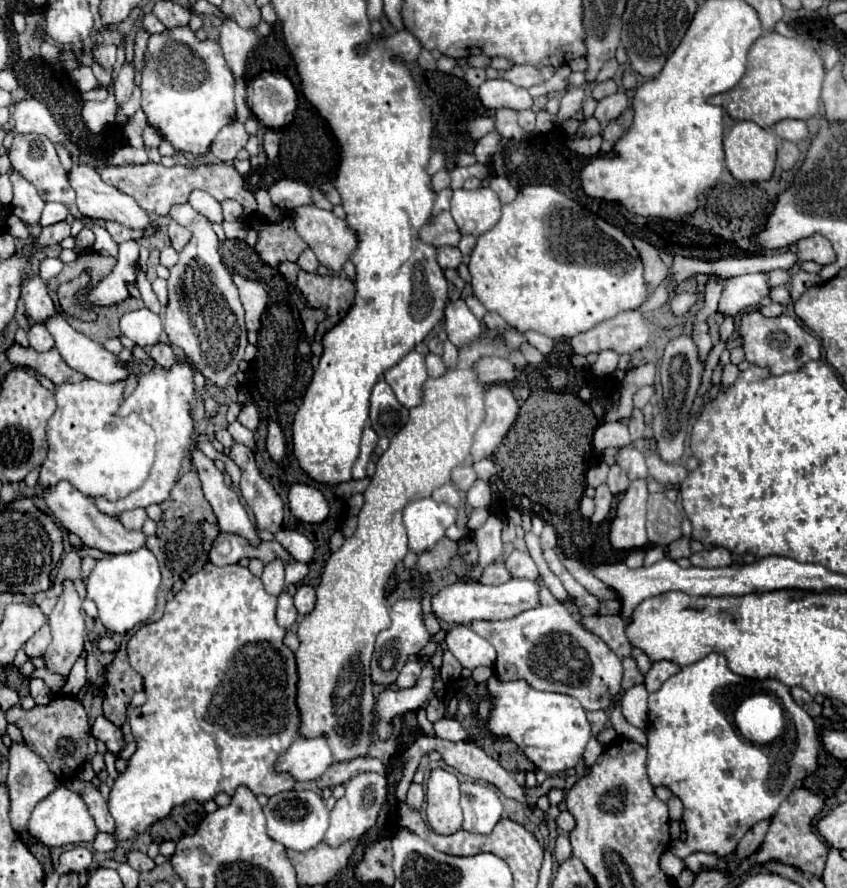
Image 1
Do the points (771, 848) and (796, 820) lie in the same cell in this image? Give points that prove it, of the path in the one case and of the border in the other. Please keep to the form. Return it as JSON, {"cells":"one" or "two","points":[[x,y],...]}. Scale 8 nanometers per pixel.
{"cells":"one","points":[[774,841]]}

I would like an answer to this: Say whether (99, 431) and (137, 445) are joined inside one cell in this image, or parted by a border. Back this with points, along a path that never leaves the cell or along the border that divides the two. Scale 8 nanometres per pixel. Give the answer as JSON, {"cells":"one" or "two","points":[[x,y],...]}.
{"cells":"one","points":[[117,445]]}

